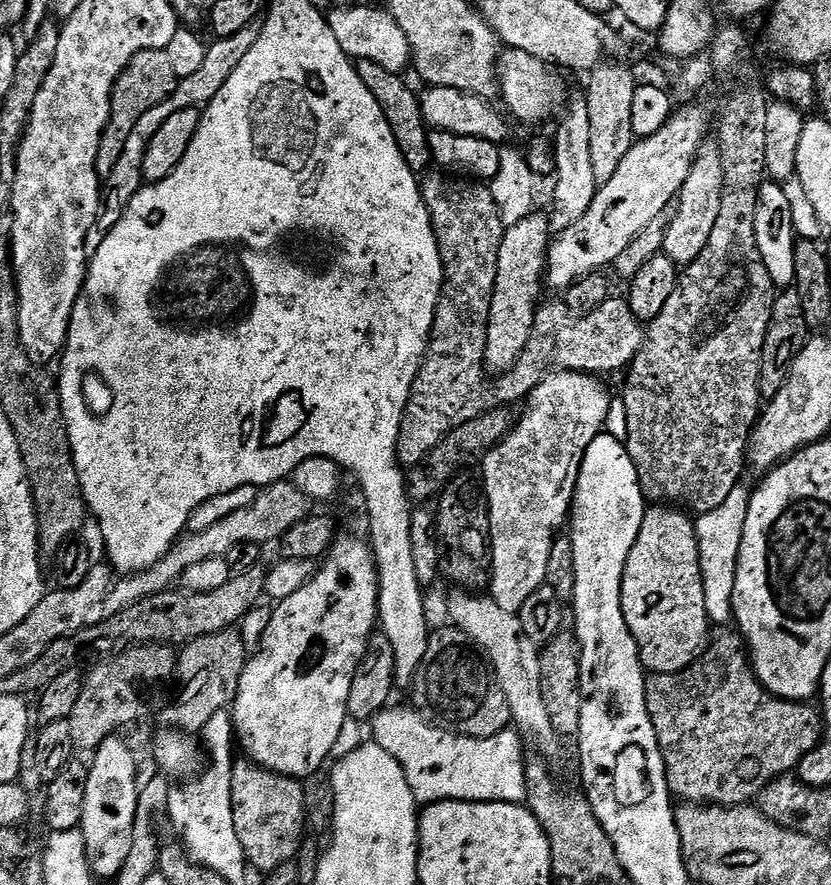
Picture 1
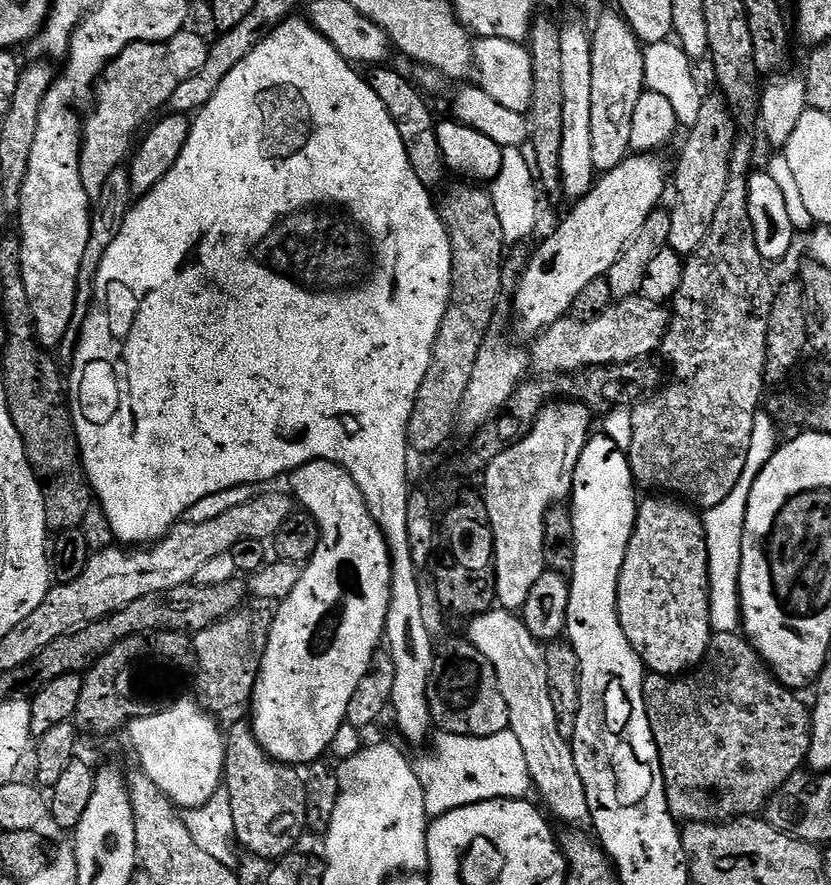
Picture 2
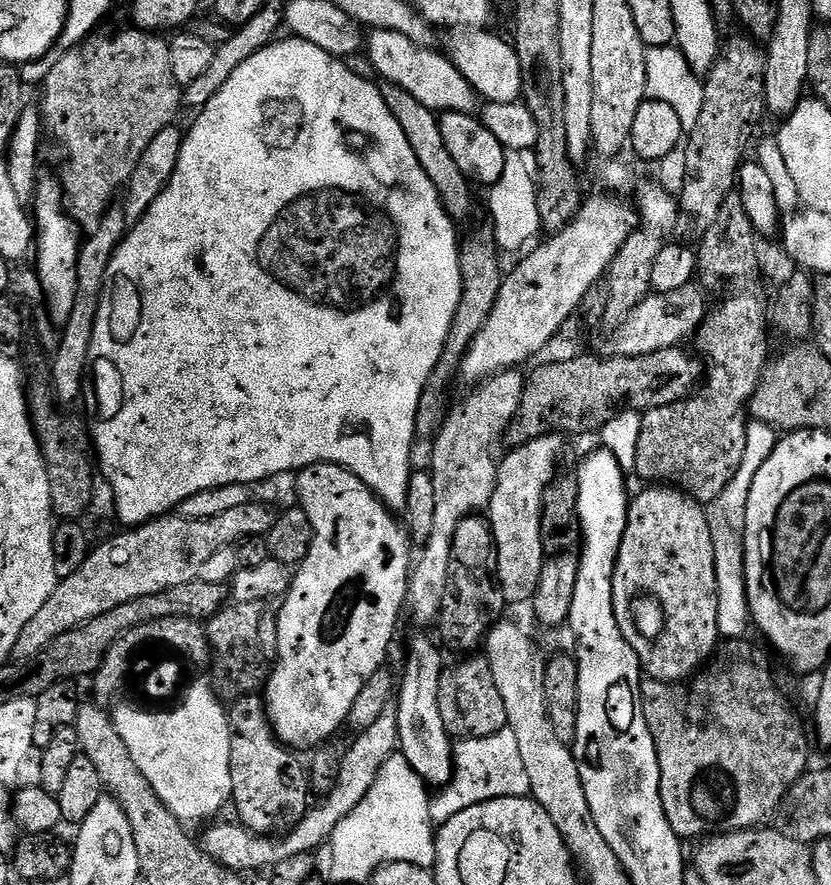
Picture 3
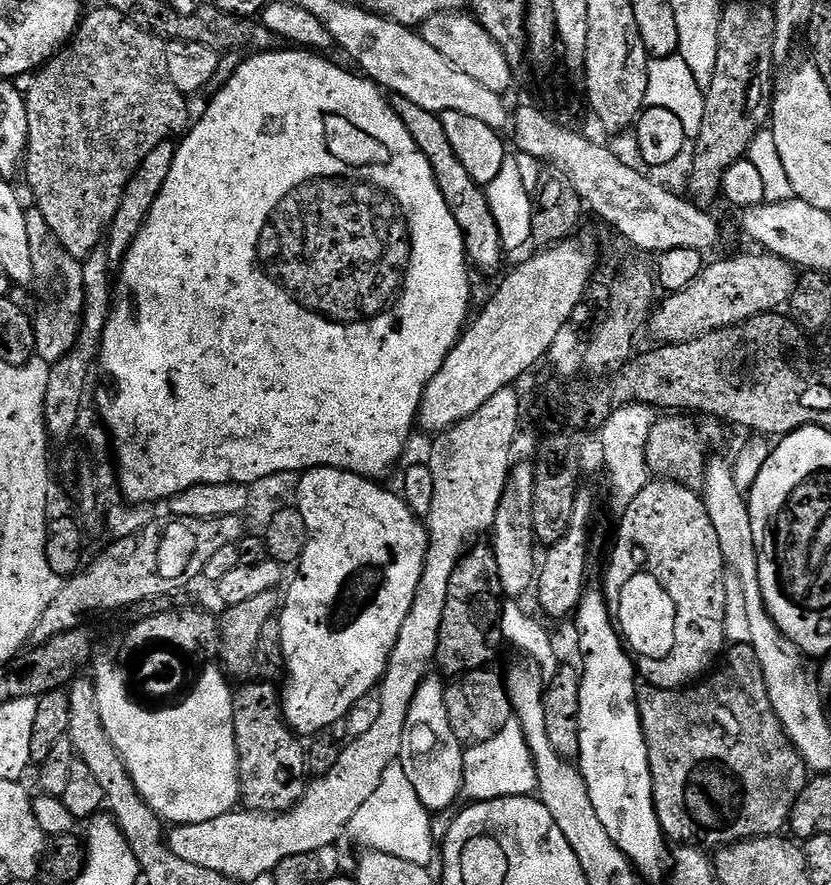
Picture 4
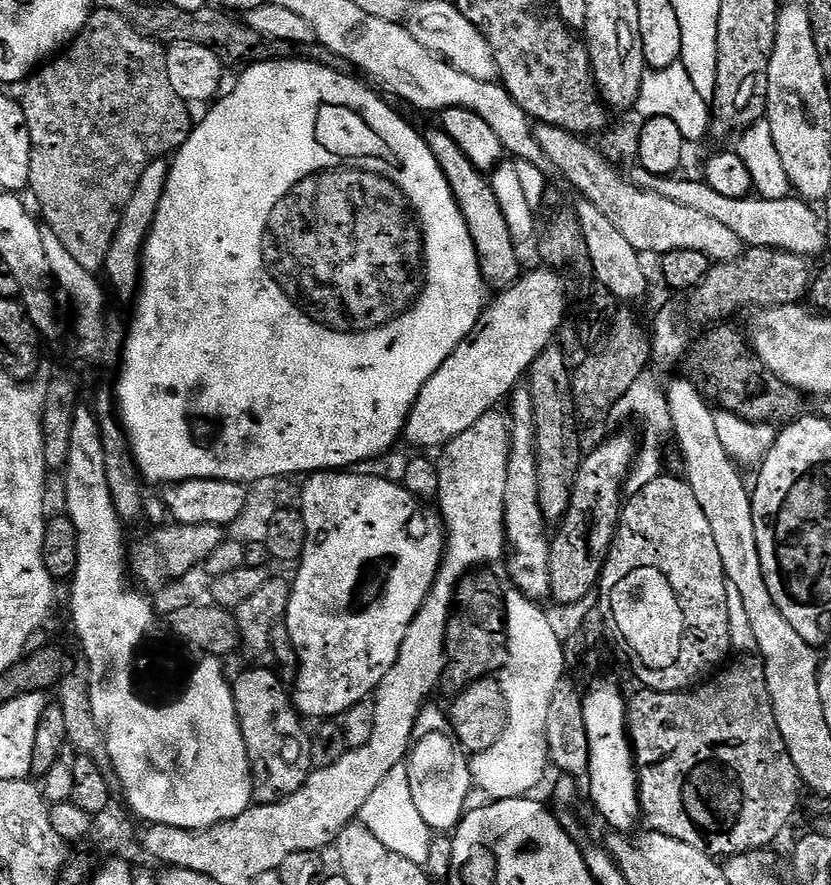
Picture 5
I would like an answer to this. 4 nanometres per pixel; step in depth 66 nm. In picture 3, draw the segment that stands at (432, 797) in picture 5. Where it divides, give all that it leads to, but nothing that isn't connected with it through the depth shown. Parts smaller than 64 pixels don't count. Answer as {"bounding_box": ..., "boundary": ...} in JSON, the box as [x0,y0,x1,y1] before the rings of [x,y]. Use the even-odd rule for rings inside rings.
{"bounding_box":[396,638,454,786],"boundary":[[[416,638],[410,644],[406,672],[403,680],[400,680],[396,700],[396,721],[400,735],[398,752],[406,758],[406,762],[410,762],[425,785],[443,786],[452,779],[454,740],[442,722],[442,710],[438,710],[438,686],[446,660],[440,657],[441,649],[433,644],[424,638]]]}

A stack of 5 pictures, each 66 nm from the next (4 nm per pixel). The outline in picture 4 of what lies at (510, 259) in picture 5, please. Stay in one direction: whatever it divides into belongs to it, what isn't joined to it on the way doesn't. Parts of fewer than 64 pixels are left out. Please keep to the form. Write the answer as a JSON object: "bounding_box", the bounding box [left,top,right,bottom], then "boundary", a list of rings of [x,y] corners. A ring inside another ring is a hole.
{"bounding_box":[390,95,506,276],"boundary":[[[393,95],[390,107],[403,124],[410,125],[408,133],[414,138],[414,146],[422,150],[426,162],[430,162],[430,170],[434,170],[434,178],[438,182],[438,190],[442,190],[442,198],[446,198],[446,206],[450,206],[450,214],[454,214],[454,222],[458,222],[458,230],[462,230],[464,249],[471,267],[478,268],[486,275],[492,276],[506,259],[506,253],[498,236],[498,226],[494,222],[494,214],[490,210],[487,191],[474,183],[470,174],[458,162],[458,154],[450,147],[446,138],[446,130],[442,130],[442,122],[437,113],[426,110],[417,104],[412,105],[406,98]]]}

